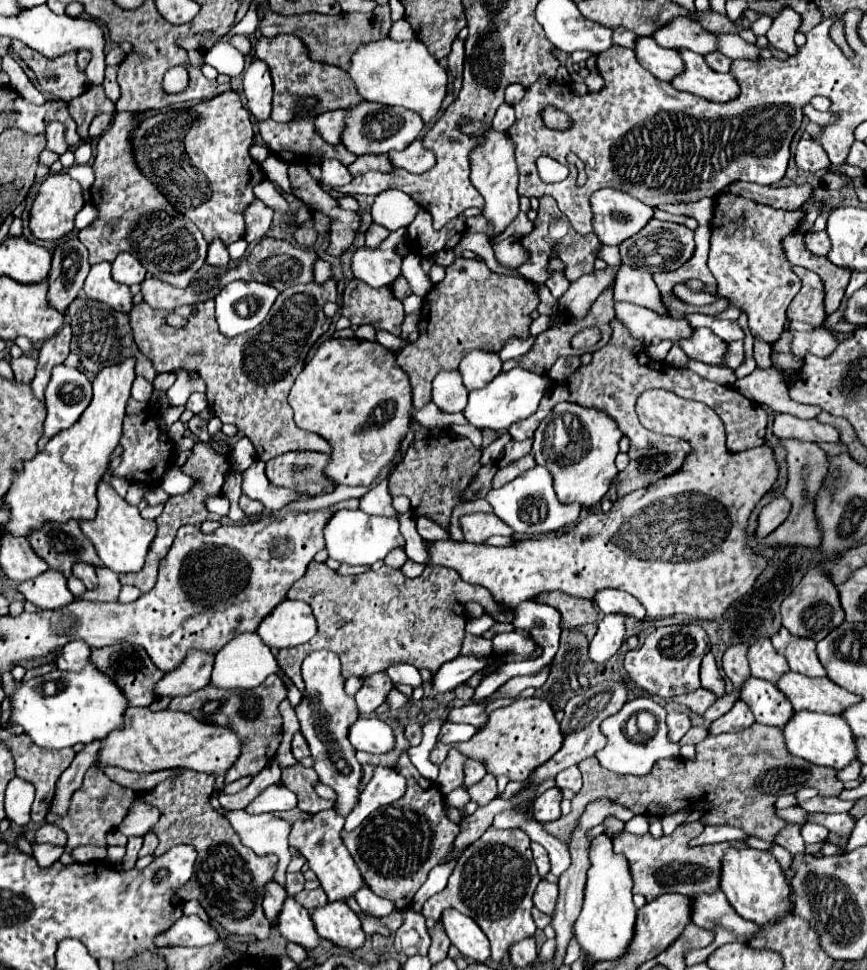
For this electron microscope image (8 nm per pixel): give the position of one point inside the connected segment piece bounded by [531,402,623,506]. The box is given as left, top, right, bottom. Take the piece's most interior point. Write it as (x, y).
(587, 481)

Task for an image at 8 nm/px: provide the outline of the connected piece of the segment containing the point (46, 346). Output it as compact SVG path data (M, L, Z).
M65 322L55 336L51 336L47 342L43 342L43 346L39 350L39 358L37 358L37 374L31 382L33 394L39 400L43 400L43 390L49 382L53 366L63 364L63 360L69 356L69 342L71 342L71 324L69 322Z

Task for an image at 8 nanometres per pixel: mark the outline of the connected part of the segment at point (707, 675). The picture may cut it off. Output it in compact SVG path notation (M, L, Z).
M711 652L705 654L703 664L701 664L701 686L711 690L711 692L715 692L715 696L723 696L725 694L725 682L723 682L723 678L719 674L715 656Z

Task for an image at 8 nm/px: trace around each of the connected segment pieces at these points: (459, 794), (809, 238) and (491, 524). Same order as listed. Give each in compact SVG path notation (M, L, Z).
M460 786L459 788L451 791L446 796L446 802L448 805L457 808L463 818L468 816L468 814L464 811L464 806L469 802L469 794L467 790L465 790L465 787Z
M825 230L817 232L817 234L805 234L805 244L817 256L825 256L831 250L831 240Z
M467 514L459 518L459 524L465 534L465 540L473 544L481 544L495 534L499 536L513 534L513 530L503 520L499 520L495 514Z

